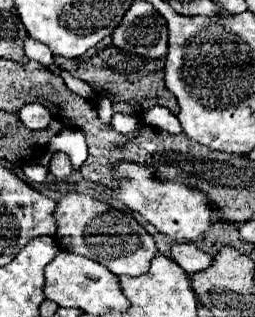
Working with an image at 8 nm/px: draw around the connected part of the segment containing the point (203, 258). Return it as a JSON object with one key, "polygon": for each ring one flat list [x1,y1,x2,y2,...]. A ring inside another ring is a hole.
{"polygon":[[176,244,170,250,170,258,188,274,194,274,198,270,204,270,210,266,212,256,196,248,194,244]]}

